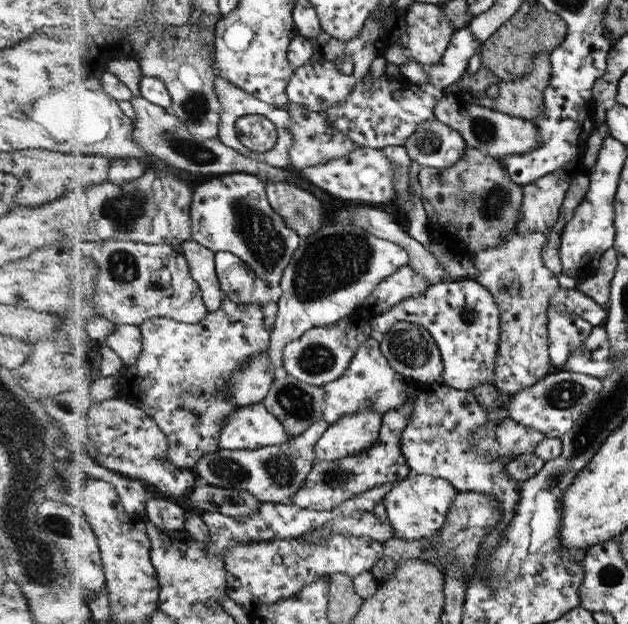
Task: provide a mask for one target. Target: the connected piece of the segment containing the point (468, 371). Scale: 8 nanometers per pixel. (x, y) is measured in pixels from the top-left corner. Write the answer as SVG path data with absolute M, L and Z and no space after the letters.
M463 279L429 285L422 295L405 299L373 318L372 331L385 334L401 321L423 326L436 340L443 357L444 385L463 391L472 391L483 382L494 386L500 311L495 298L481 284Z

